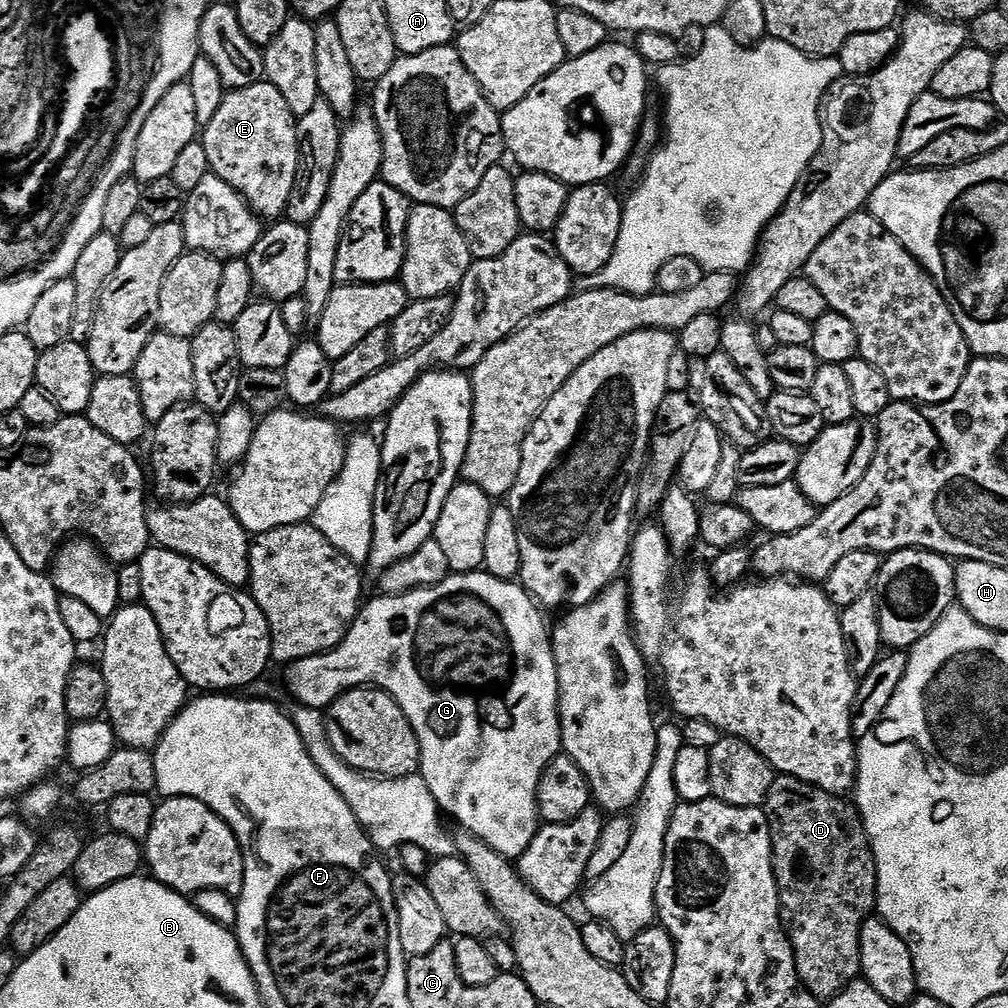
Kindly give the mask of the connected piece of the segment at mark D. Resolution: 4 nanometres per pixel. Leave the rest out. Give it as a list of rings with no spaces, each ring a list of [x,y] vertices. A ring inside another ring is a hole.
[[[777,775],[776,781],[770,786],[762,805],[764,813],[768,815],[768,825],[772,835],[772,869],[776,875],[776,885],[780,895],[780,918],[784,922],[784,930],[788,933],[788,940],[792,943],[796,969],[800,975],[800,983],[807,988],[811,996],[815,996],[821,1002],[827,1002],[833,996],[838,995],[846,987],[861,975],[860,971],[860,928],[870,913],[876,907],[876,863],[872,857],[872,848],[868,844],[868,835],[864,832],[864,821],[855,803],[848,804],[843,795],[827,792],[813,784],[802,782],[793,776]]]

